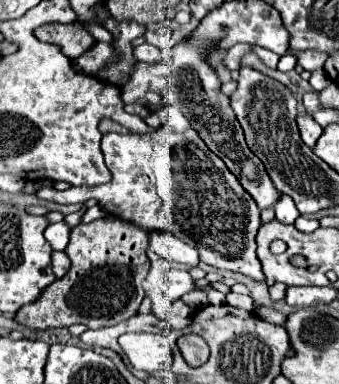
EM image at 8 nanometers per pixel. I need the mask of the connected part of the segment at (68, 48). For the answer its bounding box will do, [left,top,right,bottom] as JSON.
[35,20,95,60]

